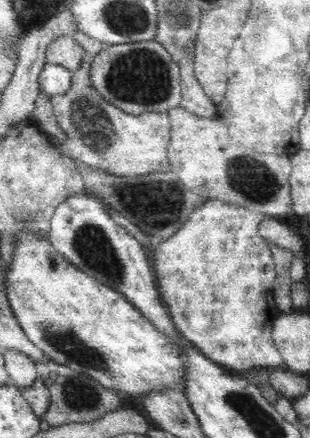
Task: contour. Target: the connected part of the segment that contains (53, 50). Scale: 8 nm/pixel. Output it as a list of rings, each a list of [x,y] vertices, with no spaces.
[[[60,36],[47,47],[45,62],[63,66],[74,73],[81,68],[84,48],[73,36]]]

